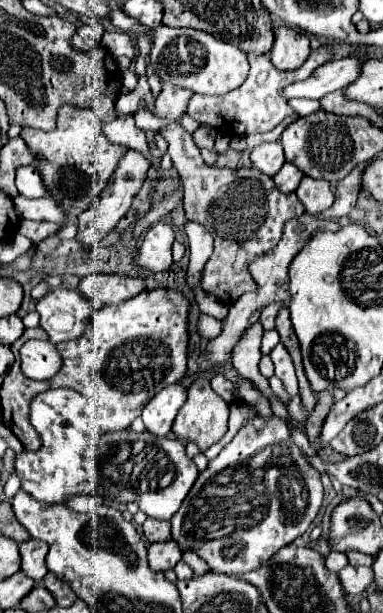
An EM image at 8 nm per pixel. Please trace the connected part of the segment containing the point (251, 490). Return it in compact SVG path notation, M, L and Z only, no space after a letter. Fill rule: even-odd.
M254 404L248 406L254 410L254 416L240 428L236 438L208 464L208 468L200 472L180 510L172 516L172 540L178 542L182 550L196 552L200 558L204 558L212 572L228 576L256 570L262 560L268 560L282 546L294 542L310 528L322 506L320 474L310 468L302 450L292 442L286 420L274 412L266 418Z

